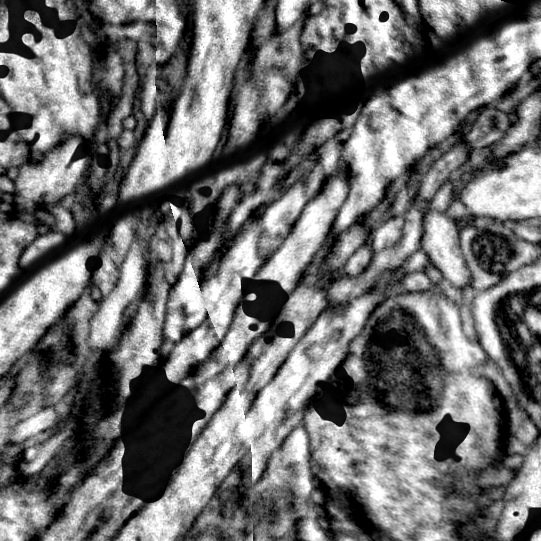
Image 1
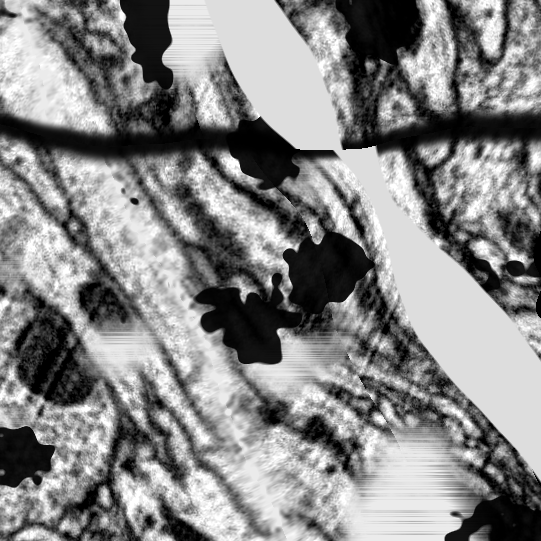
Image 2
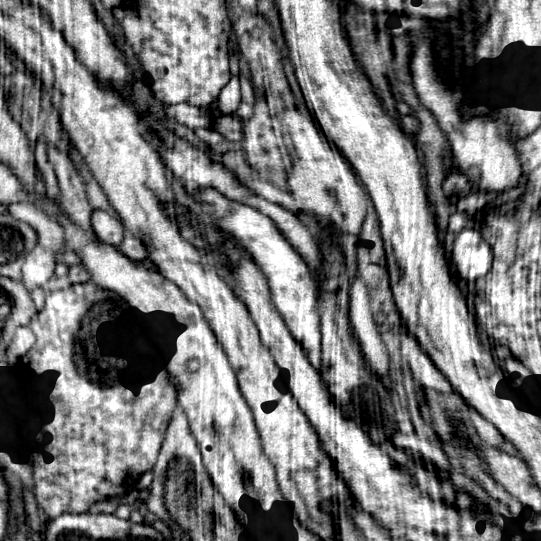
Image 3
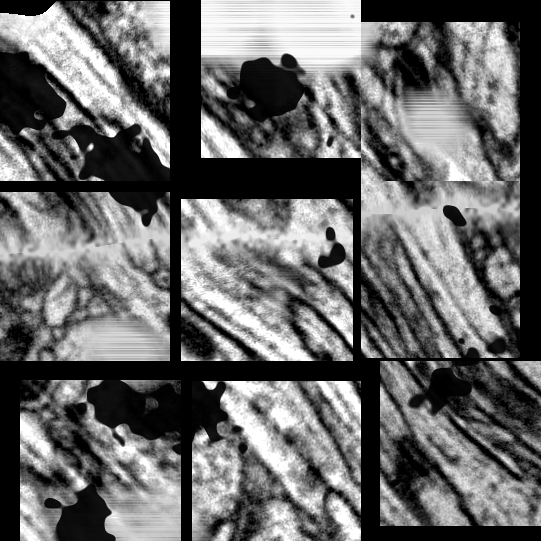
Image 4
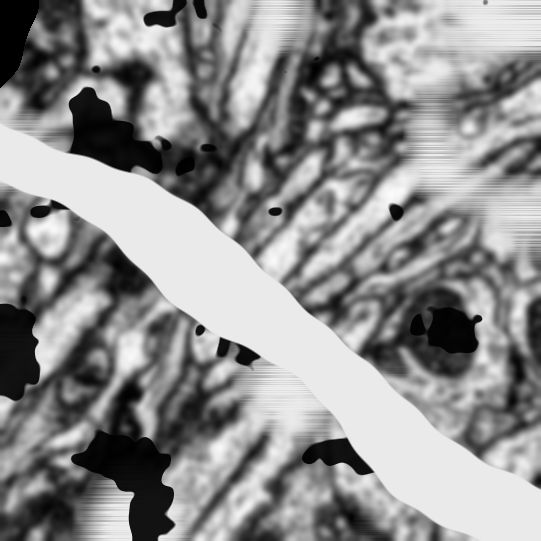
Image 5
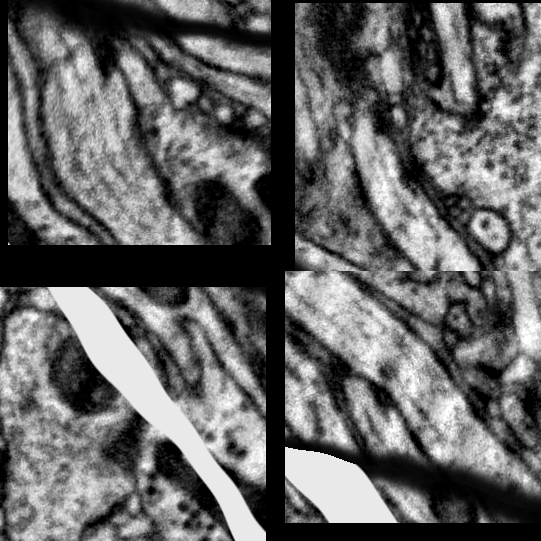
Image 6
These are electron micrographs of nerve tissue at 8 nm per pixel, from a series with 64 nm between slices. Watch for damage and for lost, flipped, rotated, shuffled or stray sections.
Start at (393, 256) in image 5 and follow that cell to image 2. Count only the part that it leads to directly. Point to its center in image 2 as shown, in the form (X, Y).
(75, 229)

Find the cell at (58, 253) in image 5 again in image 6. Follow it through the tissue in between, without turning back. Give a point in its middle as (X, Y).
(486, 226)

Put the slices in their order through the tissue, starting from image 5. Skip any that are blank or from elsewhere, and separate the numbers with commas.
5, 1, 3, 4, 2, 6

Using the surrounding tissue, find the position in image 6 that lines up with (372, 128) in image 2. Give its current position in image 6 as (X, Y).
(420, 164)

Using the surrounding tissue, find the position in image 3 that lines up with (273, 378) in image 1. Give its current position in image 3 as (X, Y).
(217, 349)

